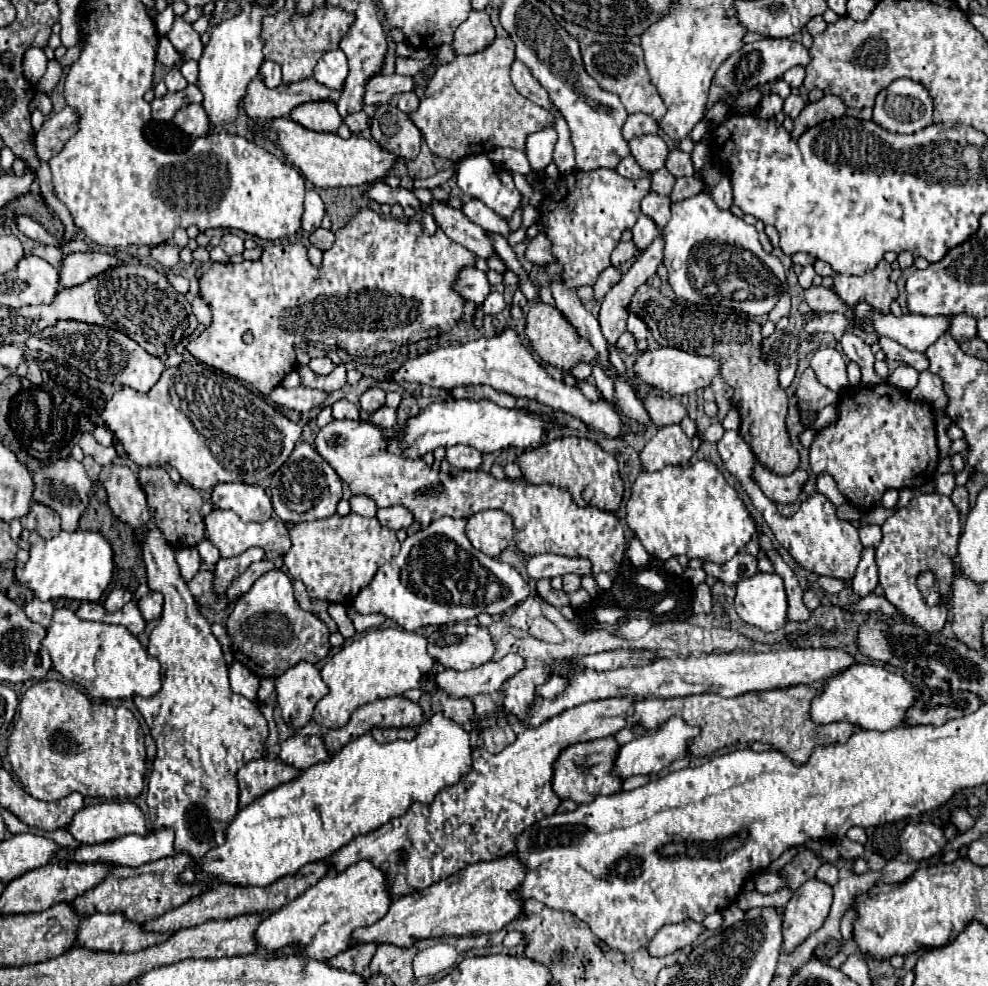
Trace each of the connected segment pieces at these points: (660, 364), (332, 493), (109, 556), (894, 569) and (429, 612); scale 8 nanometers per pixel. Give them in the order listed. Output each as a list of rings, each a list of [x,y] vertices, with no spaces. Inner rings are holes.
[[[661,346],[655,350],[645,350],[637,356],[635,364],[633,364],[633,372],[637,374],[637,378],[641,378],[645,384],[661,390],[661,392],[671,392],[671,396],[683,396],[689,392],[695,392],[699,388],[707,388],[713,380],[713,376],[717,376],[717,360],[715,358],[705,358],[705,356],[697,356],[697,354],[687,354],[679,348],[671,348],[671,346]]]
[[[301,442],[295,446],[287,462],[273,474],[269,494],[275,514],[283,522],[311,522],[315,518],[333,516],[343,492],[341,478],[337,476],[337,472],[317,454],[317,450],[311,444]]]
[[[37,532],[29,536],[29,562],[17,580],[31,588],[41,600],[87,600],[97,602],[113,576],[113,550],[99,532],[59,532],[57,536],[43,540]]]
[[[931,492],[919,494],[913,498],[905,508],[899,508],[883,528],[883,540],[877,548],[877,566],[879,566],[879,584],[885,590],[885,598],[913,624],[921,626],[923,630],[939,632],[947,622],[949,606],[927,606],[917,590],[917,574],[923,570],[933,570],[943,580],[943,594],[951,590],[953,578],[953,564],[951,556],[957,548],[957,538],[961,534],[961,520],[959,510],[951,502],[949,496]]]
[[[443,516],[407,536],[401,552],[379,568],[371,584],[357,594],[351,606],[361,614],[381,612],[401,628],[413,632],[429,624],[463,622],[481,612],[491,616],[503,614],[511,606],[525,602],[531,594],[529,584],[513,566],[473,548],[465,536],[465,524],[465,518]]]

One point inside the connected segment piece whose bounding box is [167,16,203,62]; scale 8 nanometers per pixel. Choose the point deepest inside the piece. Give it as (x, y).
(183, 37)

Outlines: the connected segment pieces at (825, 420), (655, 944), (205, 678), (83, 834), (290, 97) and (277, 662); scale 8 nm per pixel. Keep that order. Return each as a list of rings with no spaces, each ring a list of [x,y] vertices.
[[[827,406],[827,408],[823,408],[821,412],[819,412],[819,416],[817,416],[817,422],[815,422],[815,430],[821,430],[821,426],[829,426],[829,422],[833,422],[833,418],[837,418],[837,410],[835,410],[835,406]]]
[[[685,920],[679,924],[663,926],[647,946],[653,956],[665,956],[665,954],[671,954],[679,948],[693,944],[703,932],[705,932],[703,924],[697,924],[693,920]]]
[[[151,530],[149,538],[145,538],[143,562],[147,566],[149,588],[165,596],[165,606],[159,626],[151,632],[147,652],[161,664],[163,688],[153,698],[137,696],[133,698],[133,702],[145,718],[157,744],[157,756],[153,760],[153,770],[147,784],[149,816],[155,822],[155,828],[171,828],[175,832],[175,848],[179,852],[189,852],[195,860],[201,860],[211,848],[217,848],[225,842],[227,828],[239,812],[237,770],[265,754],[269,728],[267,720],[251,700],[233,694],[229,686],[229,676],[225,674],[221,644],[211,634],[211,624],[205,616],[201,616],[181,574],[177,574],[177,562],[173,562],[173,554],[175,552],[169,548],[165,538],[161,538],[157,530]]]
[[[103,802],[87,806],[67,826],[81,844],[103,844],[127,834],[145,836],[151,832],[147,818],[135,802]]]
[[[257,76],[251,82],[251,88],[247,90],[247,96],[243,100],[245,112],[251,118],[259,120],[271,120],[271,118],[281,118],[287,116],[295,106],[305,104],[305,102],[337,102],[341,96],[341,90],[327,88],[319,84],[313,78],[295,82],[295,84],[281,84],[273,90],[269,90],[263,82],[261,76]]]
[[[281,570],[263,574],[251,590],[237,600],[227,618],[227,634],[231,636],[233,658],[245,662],[259,678],[277,678],[301,660],[317,664],[325,660],[331,648],[327,624],[311,612],[301,610],[293,598],[291,580]]]

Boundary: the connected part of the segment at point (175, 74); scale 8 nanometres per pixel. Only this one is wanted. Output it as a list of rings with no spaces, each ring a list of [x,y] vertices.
[[[171,68],[167,74],[165,74],[165,84],[169,88],[169,92],[175,92],[175,90],[183,90],[187,86],[187,80],[183,78],[183,74],[179,72],[179,68]]]

